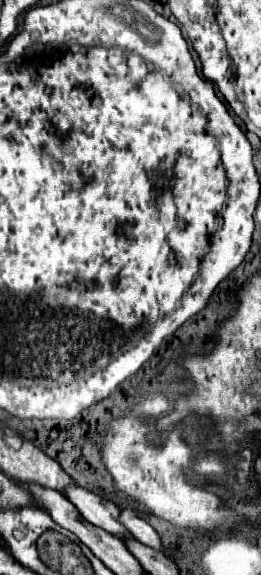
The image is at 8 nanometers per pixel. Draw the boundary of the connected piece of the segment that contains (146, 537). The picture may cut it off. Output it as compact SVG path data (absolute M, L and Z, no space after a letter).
M123 510L121 512L121 522L127 526L127 530L145 546L153 548L153 550L159 550L163 552L163 544L161 544L161 538L159 534L145 522L141 520L133 510Z

